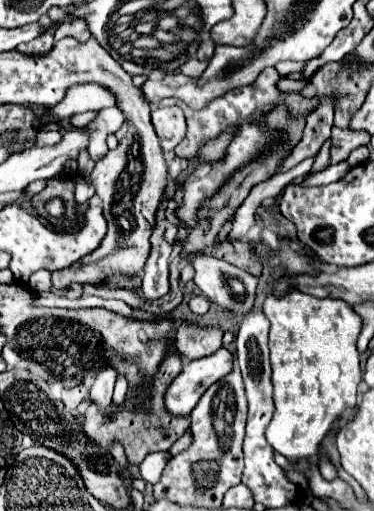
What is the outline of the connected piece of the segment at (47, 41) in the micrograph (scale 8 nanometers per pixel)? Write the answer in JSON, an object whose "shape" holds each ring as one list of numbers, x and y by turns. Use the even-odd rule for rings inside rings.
{"shape":[[44,31,36,39,32,39,32,43,22,43,16,49,20,53,26,53,26,55,42,55,42,53,48,53,52,49,52,45,54,45,54,33]]}

